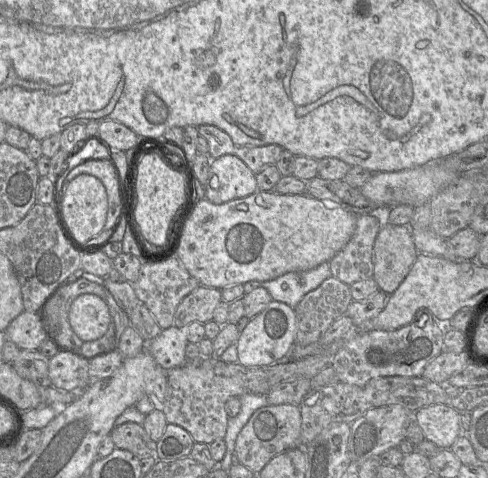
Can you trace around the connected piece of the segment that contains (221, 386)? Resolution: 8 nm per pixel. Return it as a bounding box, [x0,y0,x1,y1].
[163,361,250,444]

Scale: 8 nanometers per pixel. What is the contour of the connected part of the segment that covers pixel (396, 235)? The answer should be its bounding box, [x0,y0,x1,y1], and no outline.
[373,222,418,294]

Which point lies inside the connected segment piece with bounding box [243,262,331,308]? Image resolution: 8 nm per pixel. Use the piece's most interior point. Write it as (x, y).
(290, 288)

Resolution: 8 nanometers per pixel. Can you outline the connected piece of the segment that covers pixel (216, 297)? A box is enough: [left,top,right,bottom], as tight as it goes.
[173,285,221,328]

